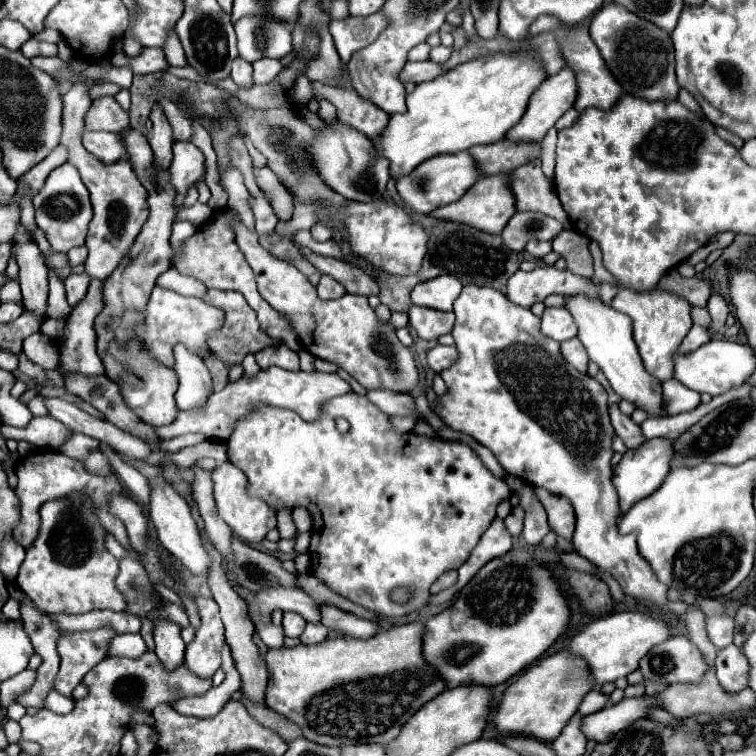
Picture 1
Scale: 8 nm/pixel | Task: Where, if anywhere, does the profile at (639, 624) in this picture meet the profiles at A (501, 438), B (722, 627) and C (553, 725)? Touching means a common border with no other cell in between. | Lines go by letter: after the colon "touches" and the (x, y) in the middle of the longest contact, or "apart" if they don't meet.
A: touches (660, 617)
B: apart
C: touches (586, 664)

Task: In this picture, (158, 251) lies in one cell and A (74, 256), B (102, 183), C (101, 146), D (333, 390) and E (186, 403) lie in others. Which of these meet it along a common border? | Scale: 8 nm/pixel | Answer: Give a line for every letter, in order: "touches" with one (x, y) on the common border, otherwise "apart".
A: apart
B: touches (145, 220)
C: touches (123, 145)
D: touches (169, 424)
E: touches (177, 389)

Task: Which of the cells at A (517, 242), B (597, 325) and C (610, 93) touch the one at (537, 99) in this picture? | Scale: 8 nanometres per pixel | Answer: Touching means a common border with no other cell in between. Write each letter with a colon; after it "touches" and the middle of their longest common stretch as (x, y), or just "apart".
A: apart
B: apart
C: touches (576, 83)

